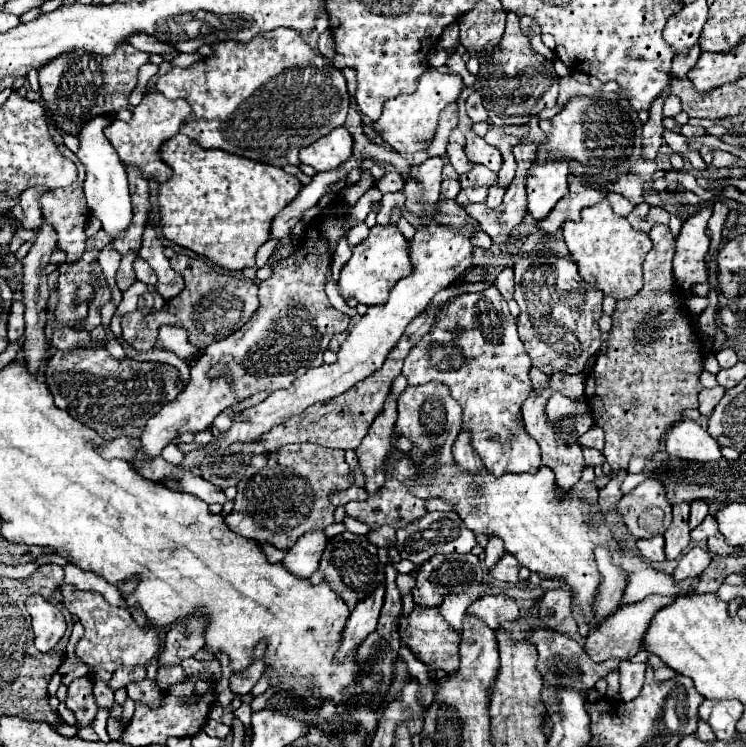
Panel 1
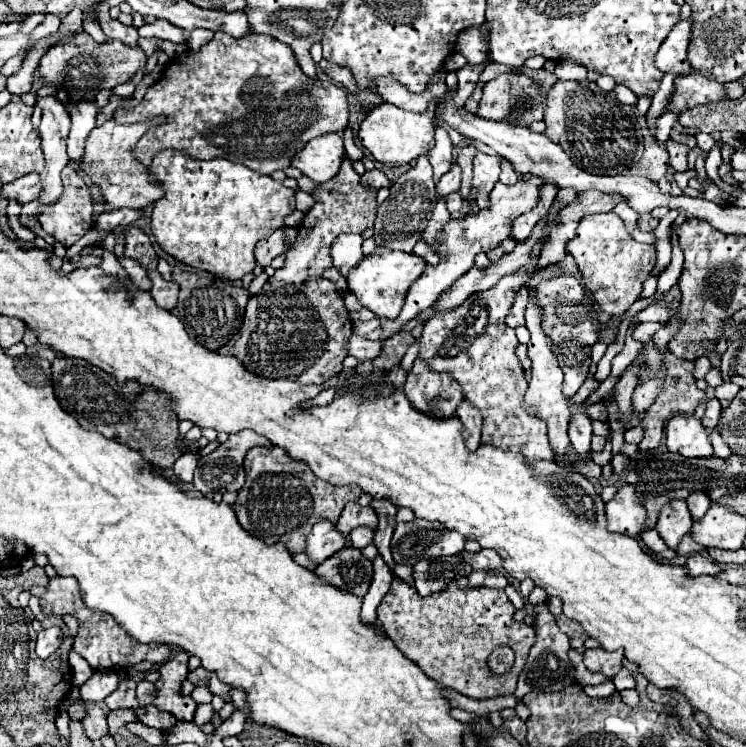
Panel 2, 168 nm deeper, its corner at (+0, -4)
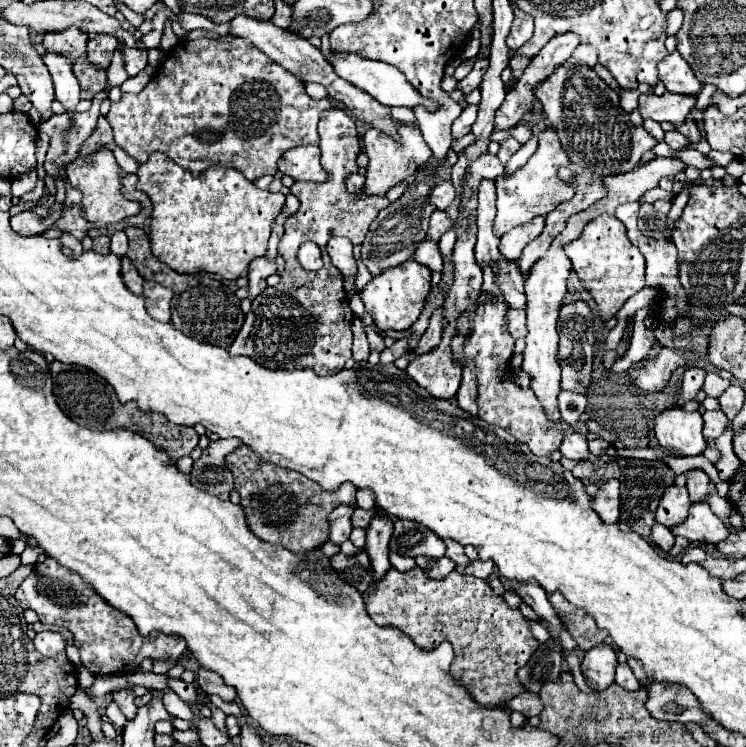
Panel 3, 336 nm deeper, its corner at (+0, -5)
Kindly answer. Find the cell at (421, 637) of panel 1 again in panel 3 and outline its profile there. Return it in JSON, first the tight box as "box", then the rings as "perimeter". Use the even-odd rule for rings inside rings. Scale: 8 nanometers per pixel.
{"box":[366,566,540,706],"perimeter":[[[414,566],[410,572],[398,572],[396,568],[392,568],[380,584],[368,588],[366,610],[378,626],[398,628],[400,632],[410,636],[416,646],[424,650],[434,650],[440,642],[448,640],[454,646],[456,654],[450,666],[450,676],[456,678],[478,704],[498,706],[524,692],[524,686],[518,682],[516,672],[530,660],[532,652],[540,644],[532,636],[528,620],[522,616],[522,612],[510,608],[502,596],[496,596],[486,580],[458,572],[448,574],[444,580],[432,580],[418,566]]]}

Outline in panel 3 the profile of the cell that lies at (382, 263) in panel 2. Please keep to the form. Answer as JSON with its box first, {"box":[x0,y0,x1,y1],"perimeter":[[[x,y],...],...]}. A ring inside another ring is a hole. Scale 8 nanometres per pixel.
{"box":[360,260,430,330],"perimeter":[[[406,260],[400,266],[386,268],[380,274],[372,276],[372,280],[360,290],[360,298],[364,302],[366,312],[374,318],[374,324],[380,330],[408,330],[420,316],[424,308],[424,300],[430,290],[430,270],[416,260]]]}

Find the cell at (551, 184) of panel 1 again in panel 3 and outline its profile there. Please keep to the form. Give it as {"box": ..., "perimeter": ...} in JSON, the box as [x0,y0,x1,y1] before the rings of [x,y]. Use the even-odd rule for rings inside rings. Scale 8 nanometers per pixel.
{"box":[500,216,544,260],"perimeter":[[[536,216],[528,224],[512,228],[510,232],[506,232],[500,238],[500,254],[504,258],[508,258],[508,260],[518,260],[522,250],[524,250],[524,246],[530,240],[534,240],[536,236],[540,236],[542,228],[544,228],[544,216]]]}

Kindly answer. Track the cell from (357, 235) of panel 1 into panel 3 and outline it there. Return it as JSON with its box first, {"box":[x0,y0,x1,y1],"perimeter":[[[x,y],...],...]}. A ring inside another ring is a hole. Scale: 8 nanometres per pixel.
{"box":[326,238,358,280],"perimeter":[[[330,238],[326,252],[332,260],[332,264],[342,272],[344,280],[356,280],[358,268],[356,268],[356,258],[352,252],[352,242],[348,238]]]}

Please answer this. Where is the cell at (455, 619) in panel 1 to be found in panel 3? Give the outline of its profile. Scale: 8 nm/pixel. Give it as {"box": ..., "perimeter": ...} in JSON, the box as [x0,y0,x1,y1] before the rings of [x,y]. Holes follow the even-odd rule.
{"box":[462,560,494,580],"perimeter":[[[474,560],[474,564],[470,564],[468,568],[464,568],[462,572],[464,572],[464,574],[472,574],[472,576],[478,576],[478,578],[488,580],[488,578],[490,578],[490,574],[494,572],[494,564],[492,564],[492,562]]]}

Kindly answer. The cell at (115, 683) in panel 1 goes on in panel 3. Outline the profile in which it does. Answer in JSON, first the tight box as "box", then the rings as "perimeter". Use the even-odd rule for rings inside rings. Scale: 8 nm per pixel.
{"box":[112,692,136,720],"perimeter":[[[114,692],[112,700],[118,704],[118,708],[124,712],[124,716],[128,720],[132,720],[136,716],[136,704],[134,704],[132,692]]]}

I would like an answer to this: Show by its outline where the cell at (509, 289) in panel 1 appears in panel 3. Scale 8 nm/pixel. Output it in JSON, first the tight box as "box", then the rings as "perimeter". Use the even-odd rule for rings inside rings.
{"box":[508,308,526,338],"perimeter":[[[520,308],[508,310],[508,332],[514,338],[526,336],[526,310],[520,310]]]}

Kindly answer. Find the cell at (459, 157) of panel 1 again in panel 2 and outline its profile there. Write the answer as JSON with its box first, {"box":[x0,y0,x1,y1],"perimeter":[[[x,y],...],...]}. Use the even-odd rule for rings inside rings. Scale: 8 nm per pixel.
{"box":[436,163,460,197],"perimeter":[[[454,163],[452,169],[436,183],[436,195],[438,197],[448,197],[450,193],[458,191],[460,187],[460,167]]]}

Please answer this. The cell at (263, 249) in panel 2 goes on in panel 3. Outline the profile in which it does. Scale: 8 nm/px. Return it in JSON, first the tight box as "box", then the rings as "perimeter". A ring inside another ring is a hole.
{"box":[248,256,276,298],"perimeter":[[[262,256],[262,258],[254,258],[250,262],[250,272],[248,272],[250,298],[256,298],[266,288],[266,278],[274,272],[276,272],[276,260]]]}

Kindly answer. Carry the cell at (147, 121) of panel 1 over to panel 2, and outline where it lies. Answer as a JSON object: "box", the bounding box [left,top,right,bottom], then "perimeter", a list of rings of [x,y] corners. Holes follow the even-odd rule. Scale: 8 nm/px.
{"box":[80,117,164,209],"perimeter":[[[154,117],[144,123],[132,123],[132,125],[118,125],[114,119],[106,121],[104,125],[92,129],[92,133],[86,139],[86,151],[84,151],[84,163],[80,163],[80,171],[90,177],[94,185],[98,185],[102,201],[108,203],[114,209],[144,209],[150,203],[164,197],[162,187],[154,181],[154,177],[148,173],[148,169],[140,163],[136,163],[132,155],[132,147],[136,141],[154,125],[164,123],[164,117]]]}

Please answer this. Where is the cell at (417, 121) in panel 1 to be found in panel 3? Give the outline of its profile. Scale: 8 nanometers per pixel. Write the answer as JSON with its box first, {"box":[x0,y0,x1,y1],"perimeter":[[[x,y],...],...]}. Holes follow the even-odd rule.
{"box":[362,122,432,194],"perimeter":[[[400,122],[398,124],[398,138],[394,136],[388,136],[384,132],[380,132],[378,128],[370,126],[368,132],[364,134],[362,138],[364,142],[364,152],[368,154],[370,162],[366,166],[366,188],[362,194],[386,194],[388,188],[400,184],[402,180],[410,178],[416,174],[418,166],[428,162],[430,156],[432,156],[432,150],[428,148],[428,144],[422,140],[422,134],[420,134],[420,128],[416,128],[414,124],[404,124]]]}

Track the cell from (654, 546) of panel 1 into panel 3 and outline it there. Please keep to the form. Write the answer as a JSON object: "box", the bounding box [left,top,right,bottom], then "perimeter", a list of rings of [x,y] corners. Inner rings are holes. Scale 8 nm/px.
{"box":[650,524,674,554],"perimeter":[[[654,524],[654,526],[652,526],[650,540],[652,540],[664,554],[668,554],[668,552],[672,550],[672,546],[674,546],[674,534],[672,534],[668,528],[664,528],[662,524]]]}

